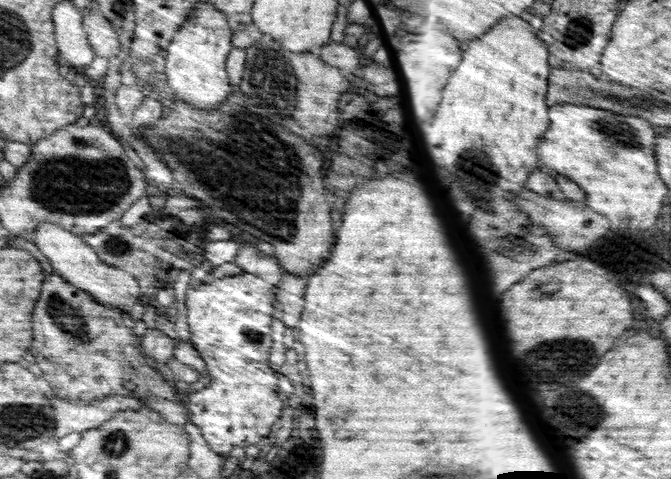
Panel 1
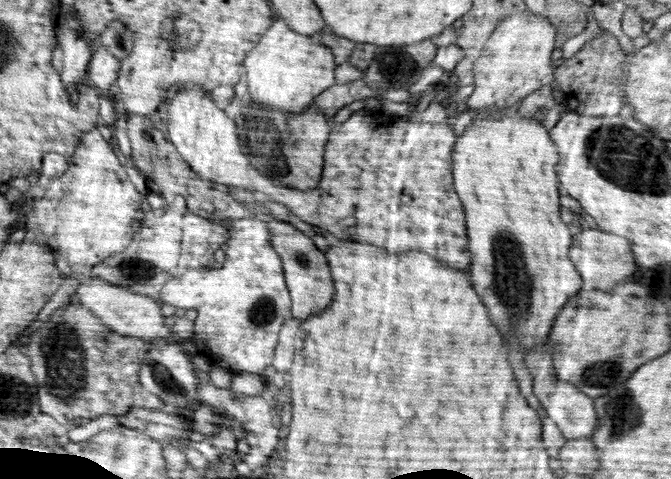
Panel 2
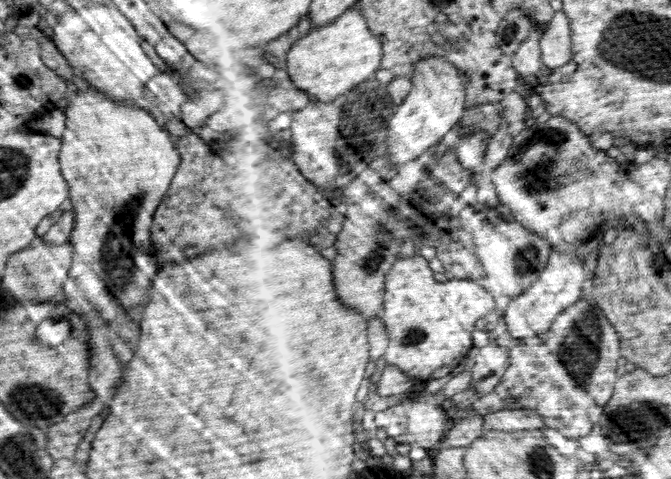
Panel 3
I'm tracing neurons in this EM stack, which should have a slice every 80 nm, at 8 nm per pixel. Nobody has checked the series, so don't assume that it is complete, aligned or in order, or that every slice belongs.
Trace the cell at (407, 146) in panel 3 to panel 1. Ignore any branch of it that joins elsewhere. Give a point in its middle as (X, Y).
(196, 61)

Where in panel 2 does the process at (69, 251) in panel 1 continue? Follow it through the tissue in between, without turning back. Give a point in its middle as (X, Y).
(133, 315)

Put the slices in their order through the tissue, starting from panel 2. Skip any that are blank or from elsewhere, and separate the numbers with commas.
2, 3, 1

